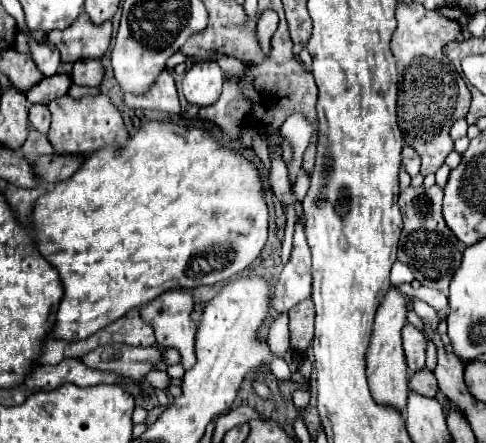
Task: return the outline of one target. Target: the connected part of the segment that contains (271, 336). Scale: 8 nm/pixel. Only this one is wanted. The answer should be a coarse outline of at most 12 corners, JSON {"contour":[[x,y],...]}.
{"contour":[[276,315],[268,331],[268,347],[284,357],[288,347],[288,315]]}

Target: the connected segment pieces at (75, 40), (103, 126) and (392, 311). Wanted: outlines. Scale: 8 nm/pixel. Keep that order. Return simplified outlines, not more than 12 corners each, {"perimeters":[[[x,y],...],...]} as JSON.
{"perimeters":[[[86,13],[68,29],[50,31],[62,61],[100,59],[110,45],[110,21]],[[102,93],[48,103],[56,153],[90,155],[128,139]],[[392,285],[366,353],[372,397],[406,409],[400,331],[408,297]]]}

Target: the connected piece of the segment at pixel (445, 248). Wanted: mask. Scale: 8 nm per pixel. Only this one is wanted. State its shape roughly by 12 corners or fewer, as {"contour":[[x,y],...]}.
{"contour":[[410,185],[398,261],[446,291],[466,245],[442,217],[442,189]]}

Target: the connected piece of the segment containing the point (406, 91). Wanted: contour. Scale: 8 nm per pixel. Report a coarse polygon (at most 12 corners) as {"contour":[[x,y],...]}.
{"contour":[[398,1],[398,125],[436,173],[470,91],[442,47],[470,39],[458,7]]}

